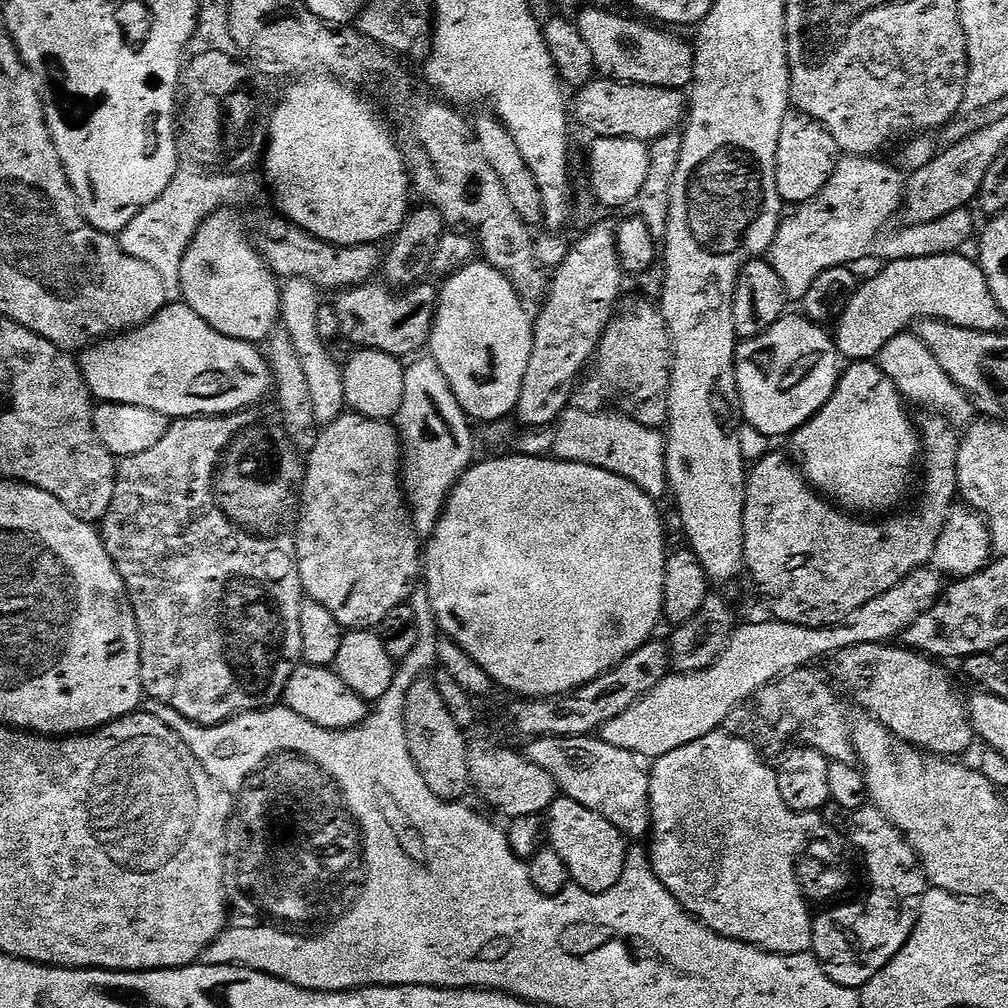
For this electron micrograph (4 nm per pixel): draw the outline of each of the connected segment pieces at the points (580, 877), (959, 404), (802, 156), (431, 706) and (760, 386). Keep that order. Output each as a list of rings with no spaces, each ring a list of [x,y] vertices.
[[[561,795],[546,811],[546,840],[566,862],[566,870],[572,875],[571,883],[585,892],[605,892],[622,878],[625,837],[602,814],[594,814],[586,806]]]
[[[914,334],[896,336],[880,351],[878,363],[881,370],[894,382],[905,401],[913,400],[916,404],[928,408],[933,413],[944,416],[953,426],[967,426],[974,419],[972,403],[957,384],[938,366],[938,358],[930,354],[930,350]]]
[[[790,110],[782,122],[782,134],[778,134],[776,155],[776,181],[781,201],[788,206],[799,206],[812,200],[826,186],[830,174],[841,155],[840,147],[817,120],[799,110]]]
[[[421,678],[414,682],[414,686],[410,686],[410,694],[406,694],[404,729],[410,758],[414,758],[414,766],[418,766],[418,774],[422,774],[434,798],[445,802],[463,801],[471,785],[470,772],[467,770],[470,740],[465,729],[454,722],[450,710],[446,710],[446,702],[442,702],[442,694],[438,694],[435,679]]]
[[[785,314],[778,322],[774,322],[774,326],[770,326],[770,330],[737,343],[736,390],[743,419],[744,416],[748,419],[745,420],[747,427],[756,428],[769,438],[787,437],[824,407],[842,375],[842,357],[836,350],[835,339],[824,332],[827,331],[821,325],[812,323],[803,315]]]

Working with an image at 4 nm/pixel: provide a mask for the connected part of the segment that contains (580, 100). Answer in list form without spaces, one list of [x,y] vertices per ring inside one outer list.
[[[594,78],[584,88],[575,93],[576,101],[571,101],[570,108],[574,120],[581,124],[593,137],[606,139],[634,139],[651,142],[666,134],[677,131],[685,123],[690,107],[685,93],[679,88],[655,88],[641,84],[619,84],[616,80]]]

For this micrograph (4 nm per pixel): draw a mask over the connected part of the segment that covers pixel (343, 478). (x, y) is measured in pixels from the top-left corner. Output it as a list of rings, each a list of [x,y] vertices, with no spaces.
[[[341,414],[333,424],[327,425],[319,433],[312,452],[306,456],[304,486],[298,505],[300,521],[296,524],[296,532],[294,531],[300,586],[307,599],[318,602],[318,606],[326,606],[326,610],[330,610],[330,614],[338,618],[338,622],[345,630],[375,629],[382,622],[382,618],[386,618],[386,614],[394,610],[394,606],[402,606],[411,601],[412,591],[422,580],[422,540],[416,534],[416,527],[412,525],[410,505],[402,487],[402,441],[399,431],[390,425],[388,420],[371,420],[369,416]]]

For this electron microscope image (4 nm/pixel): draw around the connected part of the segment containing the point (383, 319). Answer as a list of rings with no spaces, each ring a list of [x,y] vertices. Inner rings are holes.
[[[369,282],[356,288],[346,288],[335,297],[336,324],[347,343],[360,350],[381,352],[397,358],[412,358],[420,347],[432,339],[432,324],[436,320],[437,289],[428,282],[415,288],[396,291],[383,283]]]

